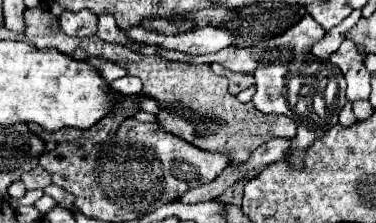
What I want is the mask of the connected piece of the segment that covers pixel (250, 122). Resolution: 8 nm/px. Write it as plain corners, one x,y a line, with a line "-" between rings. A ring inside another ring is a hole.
117,47
115,63
125,67
129,75
139,77
143,81
141,93
159,103
159,111
155,115
157,123
165,131
203,151
243,155
245,161
247,155
251,155
259,145
275,137
295,137
297,133
297,123
293,119
285,115
265,115
251,103
241,103
229,93
227,79
213,75
209,65
167,61
159,55
141,55
131,49
125,49
121,55
121,47

